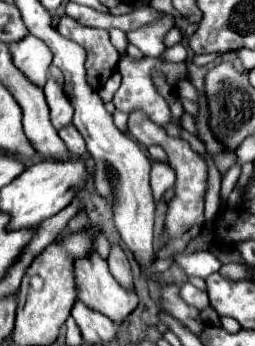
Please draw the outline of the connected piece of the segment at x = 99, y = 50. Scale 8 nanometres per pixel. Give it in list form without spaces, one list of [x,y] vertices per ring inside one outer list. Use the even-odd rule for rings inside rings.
[[[62,16],[56,30],[72,42],[78,42],[86,50],[86,76],[92,88],[100,88],[108,80],[118,62],[118,50],[112,46],[108,32],[98,28],[88,28],[76,20]]]

